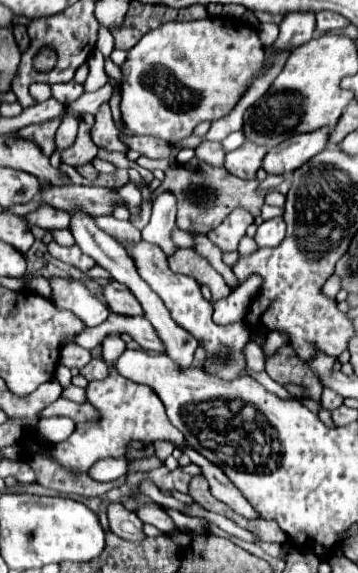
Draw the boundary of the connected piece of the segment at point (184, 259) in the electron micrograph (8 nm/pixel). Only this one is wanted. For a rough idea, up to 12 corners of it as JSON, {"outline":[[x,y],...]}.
{"outline":[[177,249],[167,259],[173,272],[207,285],[213,301],[231,295],[223,277],[193,249]]}

